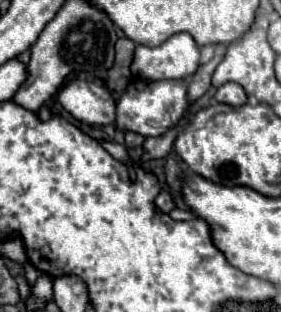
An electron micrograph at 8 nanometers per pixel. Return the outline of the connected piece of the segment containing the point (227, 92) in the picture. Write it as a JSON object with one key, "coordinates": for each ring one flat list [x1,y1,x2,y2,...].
{"coordinates":[[227,82,227,84,217,88,215,100,223,102,223,104,229,104,229,106,243,106,247,102,247,94,245,94,245,90,239,84]]}

